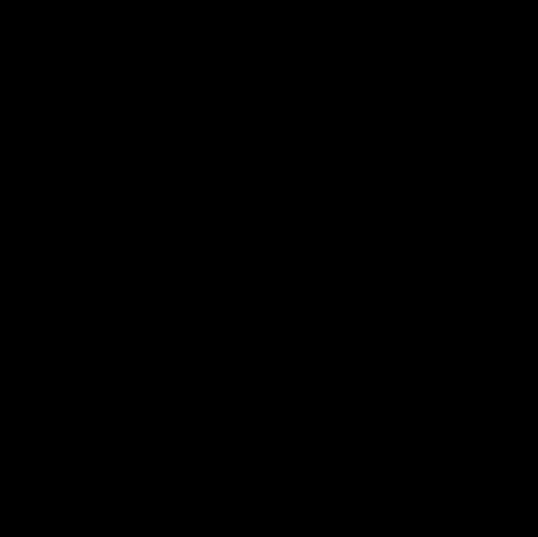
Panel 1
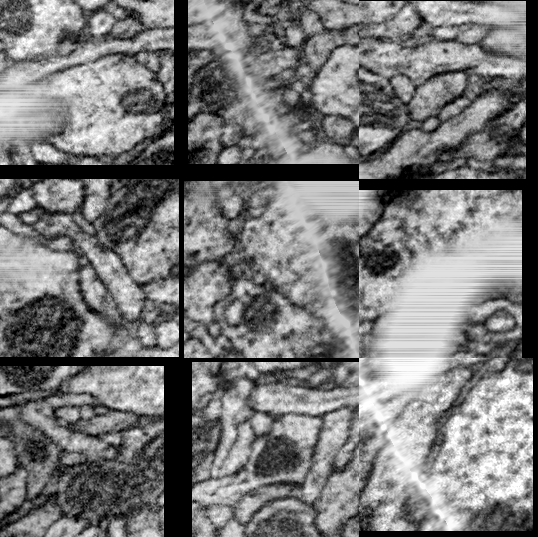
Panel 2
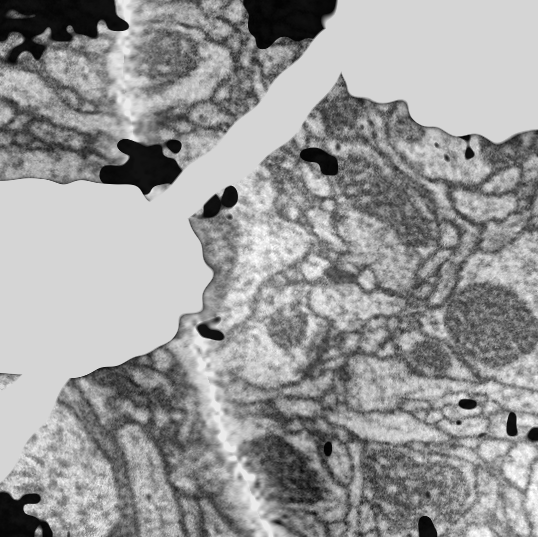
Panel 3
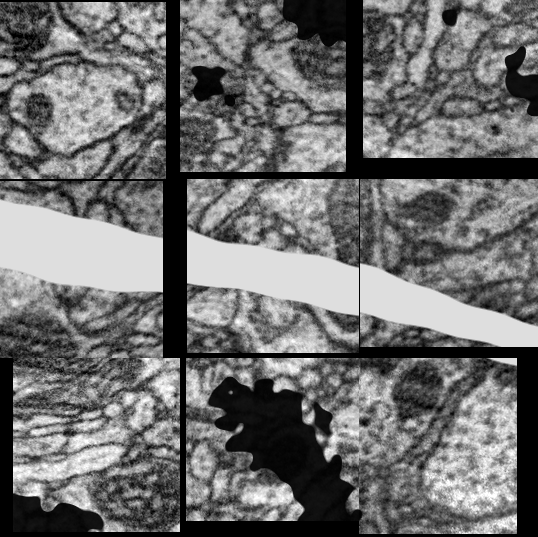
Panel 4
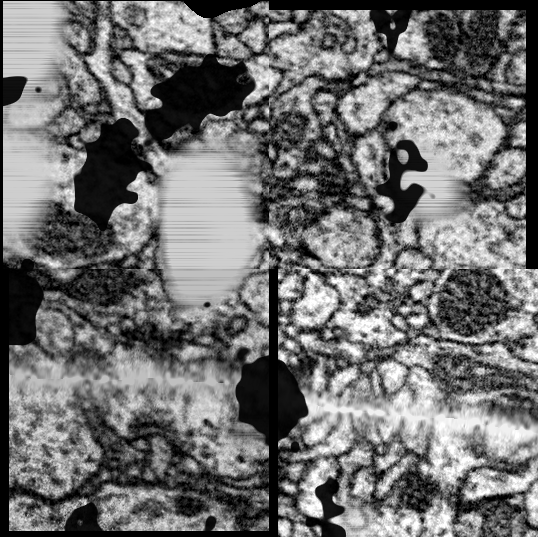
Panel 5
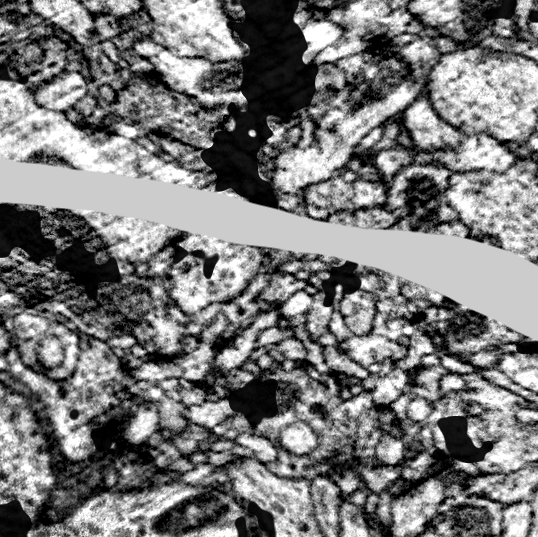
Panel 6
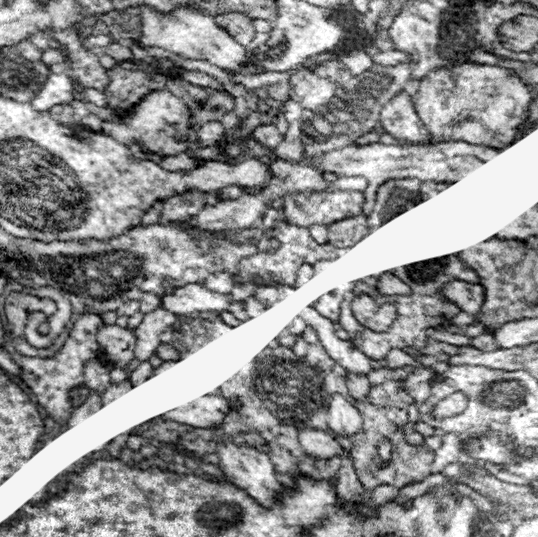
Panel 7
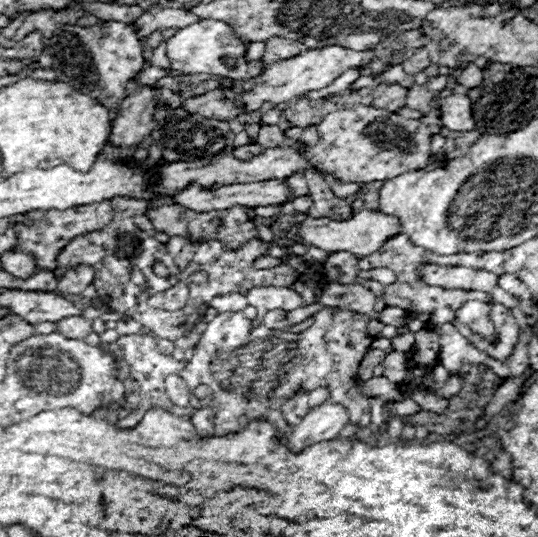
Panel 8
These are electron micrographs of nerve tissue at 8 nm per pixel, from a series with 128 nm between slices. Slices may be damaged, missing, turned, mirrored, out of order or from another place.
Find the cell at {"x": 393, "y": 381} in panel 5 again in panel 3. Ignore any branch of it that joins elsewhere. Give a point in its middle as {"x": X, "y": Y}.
{"x": 450, "y": 398}

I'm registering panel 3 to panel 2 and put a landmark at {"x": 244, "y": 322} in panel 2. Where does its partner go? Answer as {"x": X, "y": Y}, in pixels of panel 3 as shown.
{"x": 305, "y": 333}

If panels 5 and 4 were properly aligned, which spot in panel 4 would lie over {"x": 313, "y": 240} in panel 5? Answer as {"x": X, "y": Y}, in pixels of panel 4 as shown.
{"x": 217, "y": 197}

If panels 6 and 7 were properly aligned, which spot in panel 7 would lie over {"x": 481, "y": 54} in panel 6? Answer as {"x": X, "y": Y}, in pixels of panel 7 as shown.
{"x": 458, "y": 70}

